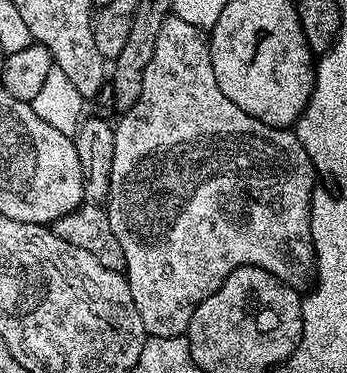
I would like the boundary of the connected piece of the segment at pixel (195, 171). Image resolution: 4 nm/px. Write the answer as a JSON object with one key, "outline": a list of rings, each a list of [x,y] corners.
{"outline":[[[173,16],[164,20],[160,36],[156,36],[152,60],[148,60],[148,68],[144,68],[140,100],[119,118],[122,119],[114,126],[110,197],[106,199],[104,209],[112,224],[112,232],[116,232],[116,240],[120,240],[120,248],[124,248],[126,283],[132,292],[132,300],[136,300],[136,312],[140,312],[140,320],[144,320],[149,337],[183,337],[190,326],[192,312],[196,312],[196,308],[200,308],[200,304],[204,304],[204,300],[208,300],[208,296],[212,296],[212,292],[224,284],[229,274],[241,266],[264,268],[264,272],[295,288],[302,288],[309,278],[311,281],[316,270],[316,247],[310,241],[310,202],[316,197],[316,171],[312,160],[308,152],[304,152],[293,129],[264,125],[260,120],[248,116],[248,112],[240,112],[240,108],[236,108],[236,104],[232,104],[232,100],[220,92],[220,84],[216,84],[216,72],[212,72],[210,43],[203,31]]]}

